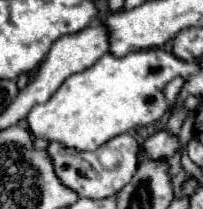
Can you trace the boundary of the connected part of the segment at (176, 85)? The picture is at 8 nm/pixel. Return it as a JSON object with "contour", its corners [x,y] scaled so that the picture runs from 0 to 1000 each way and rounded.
{"contour":[[[857,373],[828,411],[818,411],[818,478],[837,488],[837,498],[857,498],[867,488],[867,469],[877,469],[877,450],[887,450],[887,431],[897,431],[897,402],[906,402],[906,373]]]}

